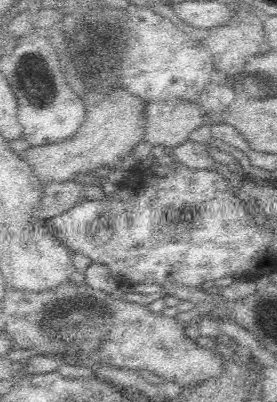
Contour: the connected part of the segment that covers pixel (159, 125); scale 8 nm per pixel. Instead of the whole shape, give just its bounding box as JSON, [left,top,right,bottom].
[143,98,205,148]

